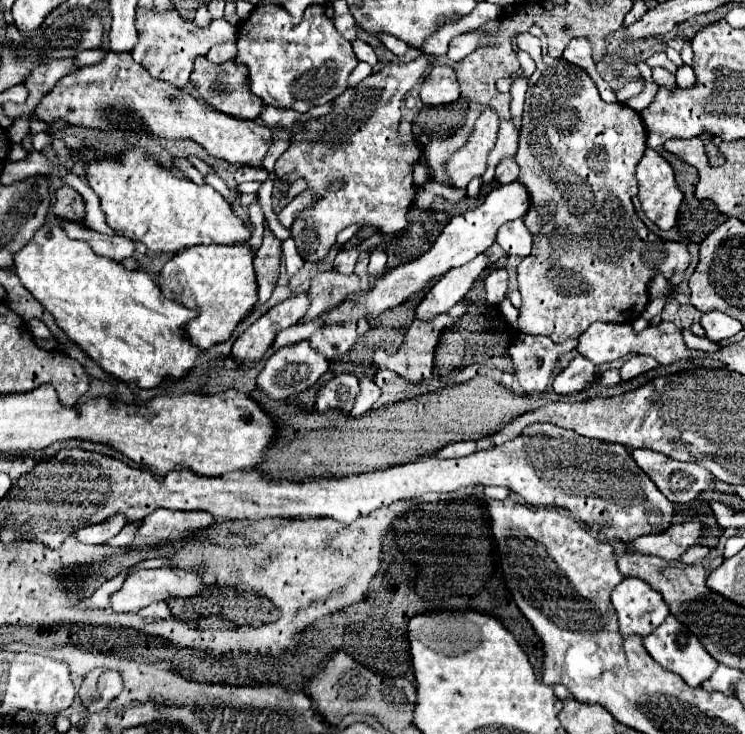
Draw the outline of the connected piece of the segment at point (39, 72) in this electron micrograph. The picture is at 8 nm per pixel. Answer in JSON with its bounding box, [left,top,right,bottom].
[3,59,79,119]

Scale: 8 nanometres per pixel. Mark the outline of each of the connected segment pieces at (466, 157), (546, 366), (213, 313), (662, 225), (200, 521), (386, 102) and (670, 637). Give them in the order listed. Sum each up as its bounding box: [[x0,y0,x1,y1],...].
[[447,109,499,187],[509,335,577,393],[159,241,257,349],[635,147,683,231],[135,509,215,543],[275,55,433,263],[643,615,717,687]]

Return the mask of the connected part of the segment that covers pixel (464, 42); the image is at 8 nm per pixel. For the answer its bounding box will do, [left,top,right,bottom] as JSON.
[447,33,485,63]

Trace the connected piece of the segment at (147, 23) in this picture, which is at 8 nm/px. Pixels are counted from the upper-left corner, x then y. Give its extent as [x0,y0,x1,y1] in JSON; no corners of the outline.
[131,9,237,89]

